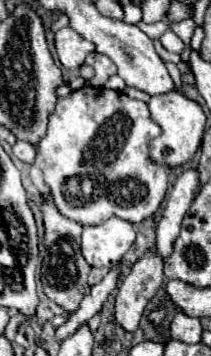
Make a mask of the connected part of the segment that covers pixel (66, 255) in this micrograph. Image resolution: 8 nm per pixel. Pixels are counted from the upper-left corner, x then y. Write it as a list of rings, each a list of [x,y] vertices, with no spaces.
[[[43,196],[43,218],[45,218],[45,258],[43,258],[43,266],[41,266],[41,284],[43,284],[43,292],[47,294],[49,300],[57,302],[59,306],[63,306],[67,312],[77,310],[81,298],[85,294],[89,294],[89,284],[87,284],[87,276],[91,266],[85,262],[85,258],[81,256],[81,226],[77,222],[69,222],[69,218],[57,214],[57,210],[53,210],[53,206],[47,202],[47,196]]]

